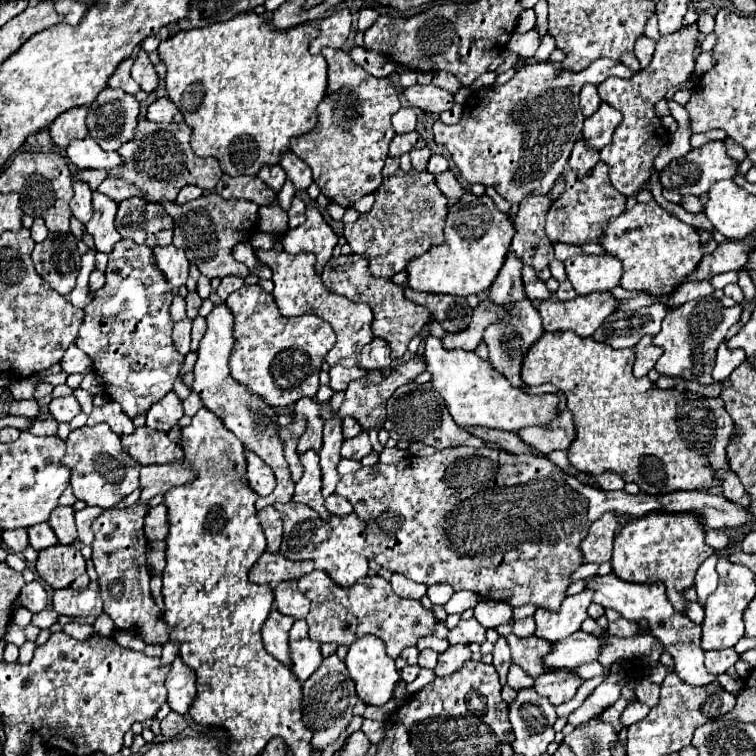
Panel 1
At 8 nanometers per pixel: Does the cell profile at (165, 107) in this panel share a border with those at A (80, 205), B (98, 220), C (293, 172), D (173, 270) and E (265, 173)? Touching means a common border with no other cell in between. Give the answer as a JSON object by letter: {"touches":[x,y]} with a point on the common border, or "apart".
{"A":"apart","B":"apart","C":"apart","D":"apart","E":"apart"}

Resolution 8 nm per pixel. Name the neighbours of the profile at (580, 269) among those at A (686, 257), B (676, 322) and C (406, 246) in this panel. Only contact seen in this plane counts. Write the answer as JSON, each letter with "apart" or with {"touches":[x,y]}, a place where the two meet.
{"A":{"touches":[620,263]},"B":"apart","C":"apart"}

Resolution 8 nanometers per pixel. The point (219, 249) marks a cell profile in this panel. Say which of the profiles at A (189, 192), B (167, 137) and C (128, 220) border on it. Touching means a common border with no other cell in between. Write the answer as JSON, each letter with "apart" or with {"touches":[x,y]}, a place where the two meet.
{"A":{"touches":[189,201]},"B":{"touches":[168,201]},"C":{"touches":[171,218]}}

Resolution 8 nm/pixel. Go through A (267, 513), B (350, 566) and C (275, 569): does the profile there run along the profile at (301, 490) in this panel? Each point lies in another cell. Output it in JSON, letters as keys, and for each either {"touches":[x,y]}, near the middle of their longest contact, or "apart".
{"A":"apart","B":{"touches":[312,509]},"C":"apart"}

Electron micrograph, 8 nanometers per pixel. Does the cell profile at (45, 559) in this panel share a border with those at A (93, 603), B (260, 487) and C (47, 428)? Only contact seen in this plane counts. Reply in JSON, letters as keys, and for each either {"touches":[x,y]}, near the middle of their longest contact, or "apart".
{"A":{"touches":[60,588]},"B":"apart","C":"apart"}

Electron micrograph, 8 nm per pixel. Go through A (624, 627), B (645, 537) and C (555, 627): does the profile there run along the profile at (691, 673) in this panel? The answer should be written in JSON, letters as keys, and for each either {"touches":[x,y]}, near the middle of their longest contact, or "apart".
{"A":{"touches":[629,620]},"B":{"touches":[649,583]},"C":{"touches":[592,593]}}

